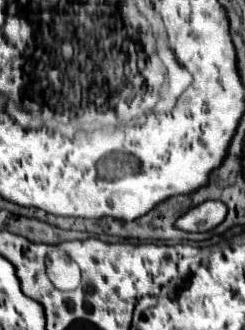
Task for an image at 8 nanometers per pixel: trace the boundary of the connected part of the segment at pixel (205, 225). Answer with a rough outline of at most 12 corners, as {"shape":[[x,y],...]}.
{"shape":[[207,200],[175,220],[185,232],[207,232],[221,224],[227,210]]}

